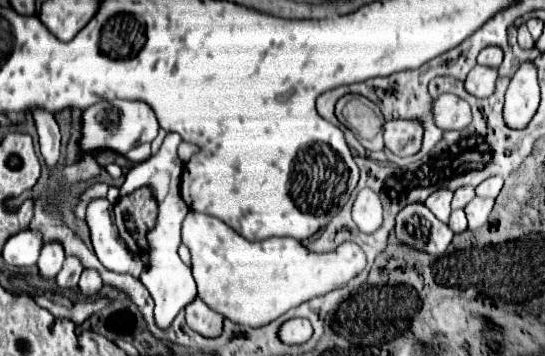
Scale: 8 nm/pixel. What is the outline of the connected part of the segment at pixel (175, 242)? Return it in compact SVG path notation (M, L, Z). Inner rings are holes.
M167 133L159 153L155 153L153 157L149 157L147 161L135 165L129 169L125 183L121 185L121 195L131 193L133 189L139 189L141 185L149 185L153 189L153 195L159 203L159 217L157 217L157 225L155 229L151 229L147 233L147 241L149 241L149 263L143 269L143 275L139 277L141 283L149 289L151 297L155 299L155 323L159 329L165 329L173 323L175 315L179 311L183 311L191 299L197 297L197 287L191 275L191 267L185 265L181 261L181 257L177 255L177 249L181 245L181 223L185 219L185 215L189 213L187 203L181 199L179 195L179 183L181 183L181 173L183 173L183 163L177 157L177 147L183 139L177 133Z

